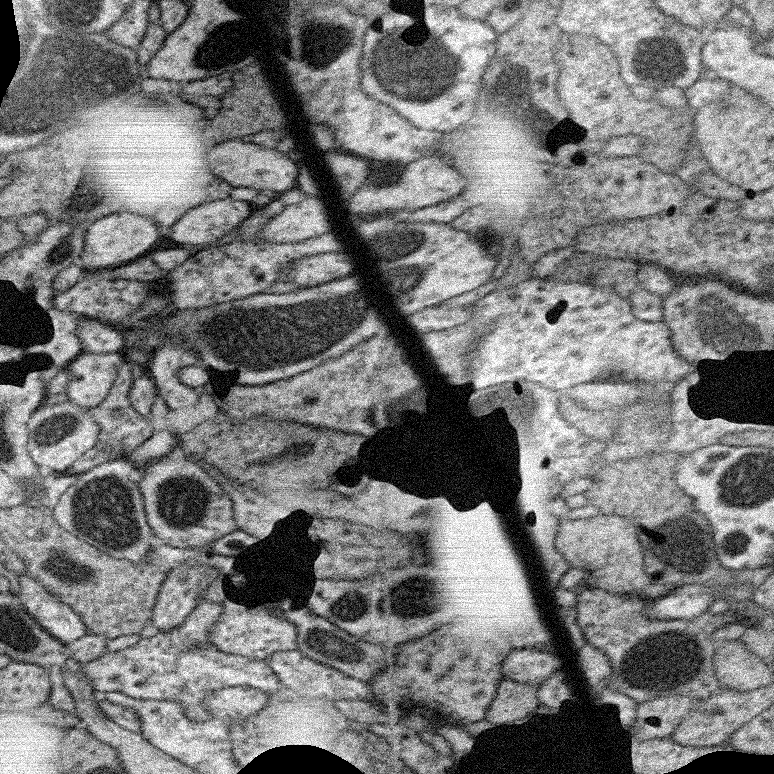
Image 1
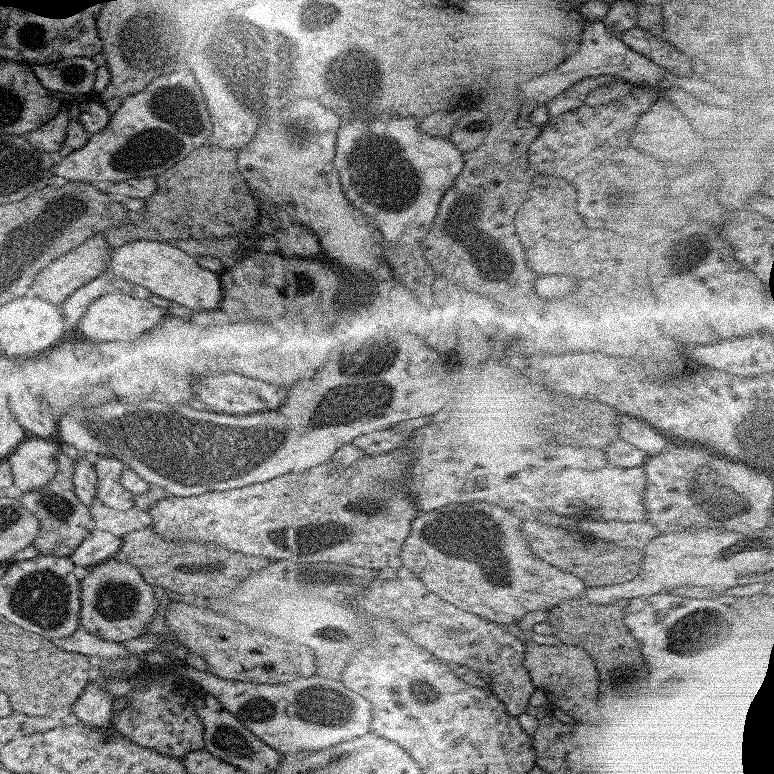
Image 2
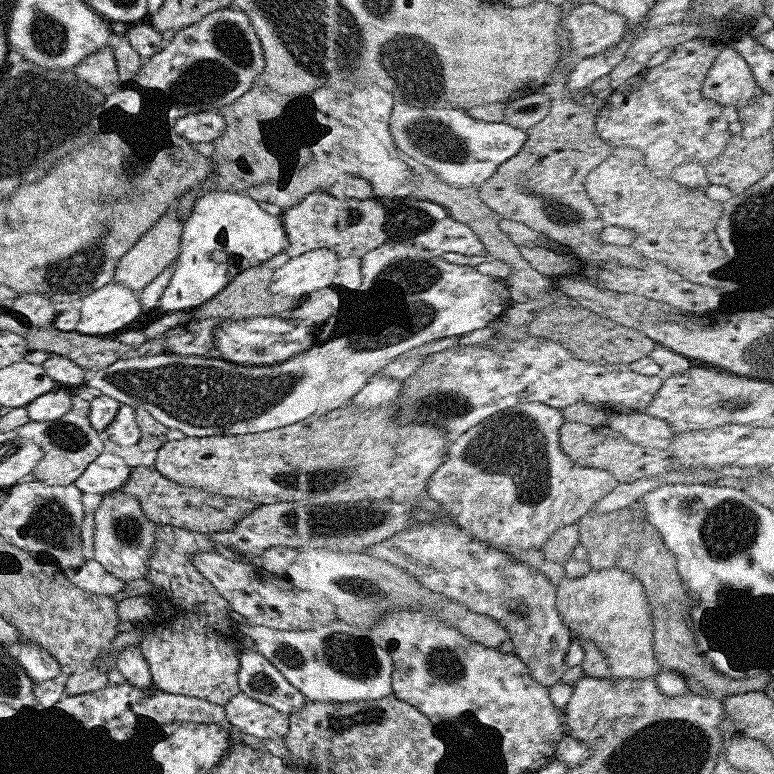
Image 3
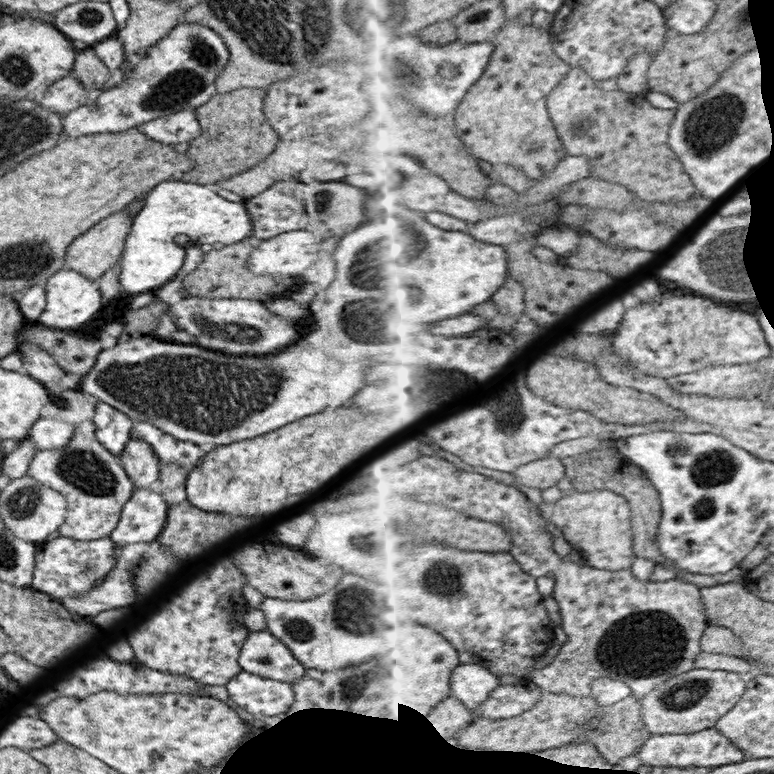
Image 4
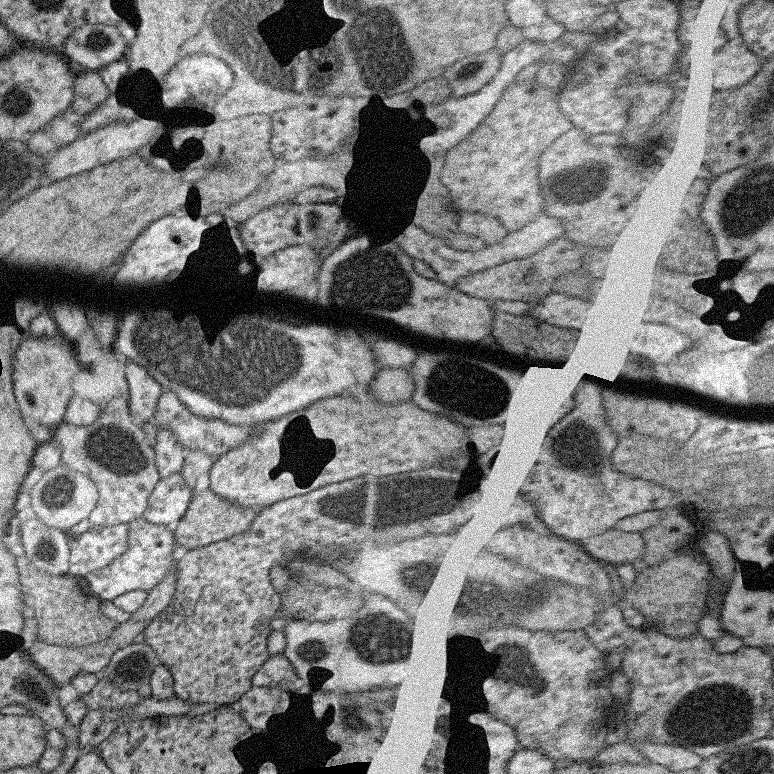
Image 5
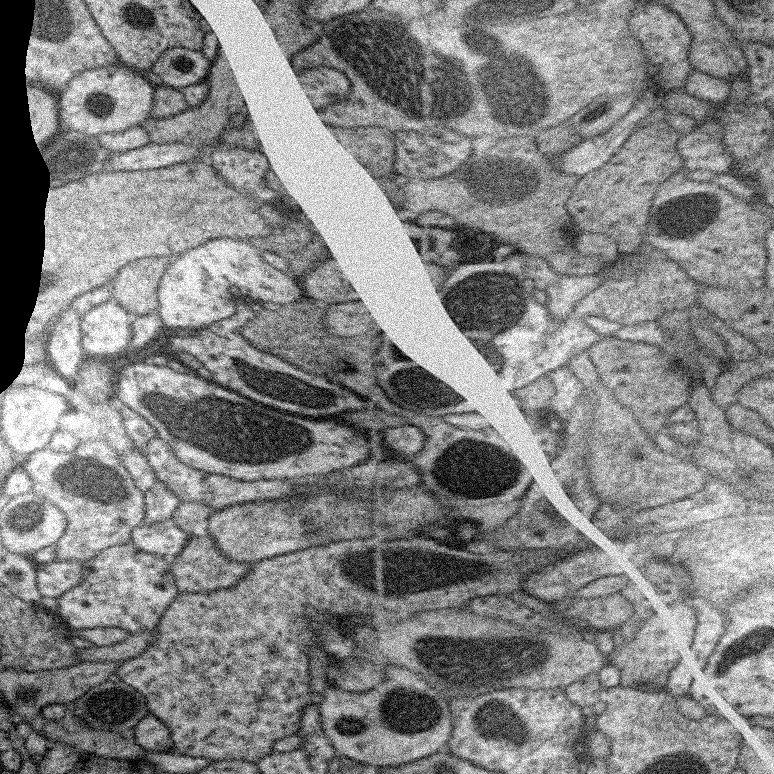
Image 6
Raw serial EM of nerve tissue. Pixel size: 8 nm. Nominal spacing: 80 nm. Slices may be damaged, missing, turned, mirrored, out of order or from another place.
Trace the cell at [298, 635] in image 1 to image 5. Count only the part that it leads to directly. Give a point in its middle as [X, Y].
[276, 671]

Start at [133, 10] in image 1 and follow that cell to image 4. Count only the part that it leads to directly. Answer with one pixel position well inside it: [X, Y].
[67, 94]

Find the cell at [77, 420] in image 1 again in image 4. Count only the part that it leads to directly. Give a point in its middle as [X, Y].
[29, 510]

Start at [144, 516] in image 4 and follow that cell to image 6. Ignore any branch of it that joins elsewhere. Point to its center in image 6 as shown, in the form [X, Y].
[162, 538]

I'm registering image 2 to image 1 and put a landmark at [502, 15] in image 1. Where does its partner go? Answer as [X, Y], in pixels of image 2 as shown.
[472, 134]

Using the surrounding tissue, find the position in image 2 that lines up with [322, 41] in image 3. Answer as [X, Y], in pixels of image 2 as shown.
[262, 80]

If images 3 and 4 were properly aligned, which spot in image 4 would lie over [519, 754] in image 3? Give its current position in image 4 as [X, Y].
[520, 641]

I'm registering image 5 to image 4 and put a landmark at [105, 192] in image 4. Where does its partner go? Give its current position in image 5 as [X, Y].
[97, 240]

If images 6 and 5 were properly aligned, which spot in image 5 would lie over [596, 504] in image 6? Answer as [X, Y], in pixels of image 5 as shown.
[605, 448]

